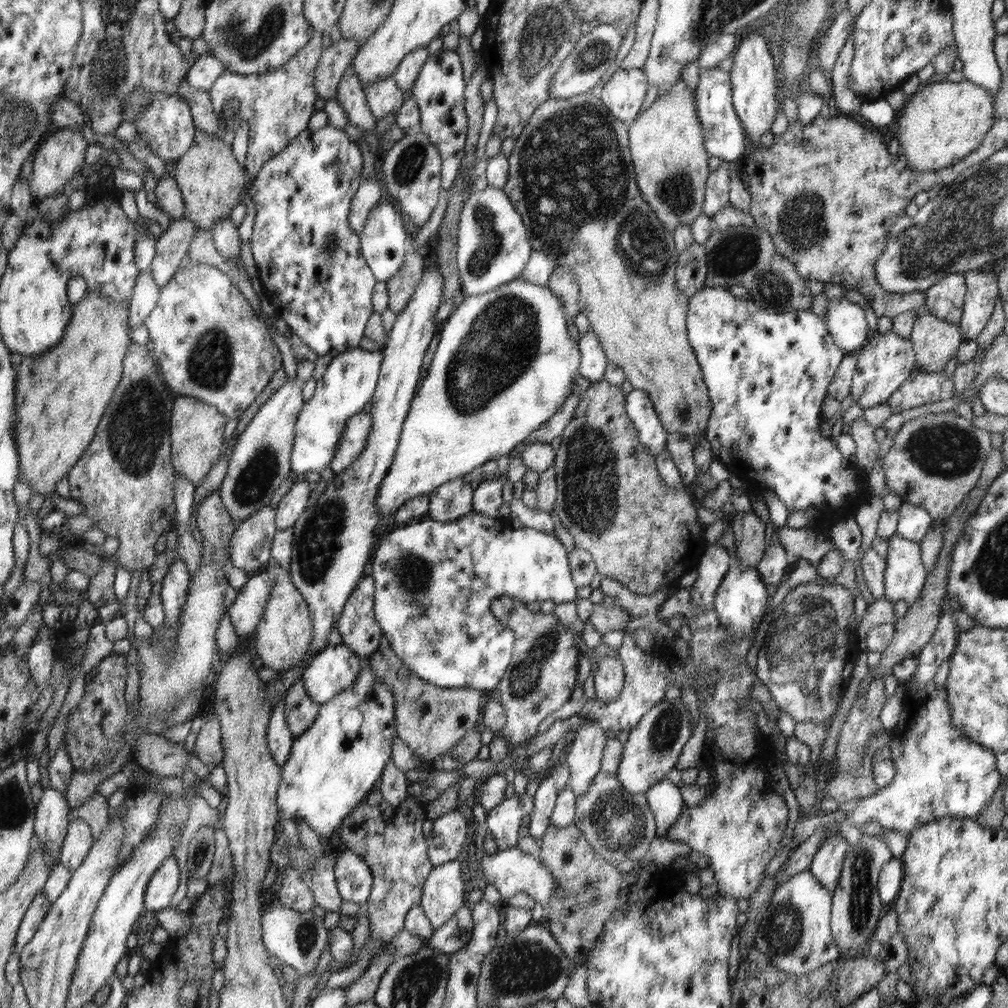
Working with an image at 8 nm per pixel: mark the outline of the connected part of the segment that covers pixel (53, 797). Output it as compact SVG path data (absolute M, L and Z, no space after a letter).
M48 785L38 802L36 829L39 843L52 853L52 868L59 862L60 847L66 836L73 808L66 801L66 794Z

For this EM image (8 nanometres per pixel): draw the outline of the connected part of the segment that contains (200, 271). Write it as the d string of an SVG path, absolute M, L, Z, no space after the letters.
M197 262L192 263L190 266L179 268L176 274L174 274L174 277L170 279L170 282L160 289L156 308L148 315L145 324L149 332L150 350L158 366L162 368L162 376L165 376L166 384L169 384L170 388L174 389L175 395L188 396L200 400L205 404L213 405L221 414L224 414L224 416L228 418L240 419L240 414L242 414L242 412L256 400L256 396L266 388L266 384L270 382L272 374L274 374L278 368L282 368L280 352L278 352L278 348L274 346L274 342L272 342L272 338L270 338L270 334L268 334L264 322L254 314L250 302L248 302L248 300L244 298L244 294L232 284L232 280L228 278L228 275L224 274L224 272L217 267L210 266L206 263Z

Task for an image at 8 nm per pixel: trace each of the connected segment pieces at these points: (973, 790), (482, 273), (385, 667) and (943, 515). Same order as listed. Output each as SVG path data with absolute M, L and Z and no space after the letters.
M912 676L910 681L899 682L898 687L902 693L902 712L896 725L898 734L894 734L894 739L889 742L890 757L894 762L894 780L870 795L870 798L858 801L858 807L846 812L846 822L861 829L868 822L878 822L881 828L906 834L936 819L977 817L1002 784L1000 772L996 769L996 753L966 738L962 730L952 726L952 710L950 702L946 700L946 686L930 682L924 688L918 688L913 684Z
M488 185L486 189L479 190L474 187L473 192L462 207L455 244L456 266L460 275L460 296L484 295L520 277L534 251L533 243L528 234L529 229L526 228L521 213L510 201L508 194L504 193L503 188Z
M384 634L378 650L367 661L377 679L394 693L397 736L424 761L434 762L436 756L453 750L480 720L480 708L484 702L482 691L475 688L440 688L415 676L409 665L392 650Z
M952 411L926 414L902 424L892 443L887 454L880 458L886 490L897 494L908 504L926 509L934 520L947 519L962 504L978 483L985 460L992 451L990 433L975 428L966 418Z

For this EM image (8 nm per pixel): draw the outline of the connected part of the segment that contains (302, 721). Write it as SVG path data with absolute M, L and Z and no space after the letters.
M302 680L288 690L284 700L284 714L291 733L297 738L317 722L321 705L314 701Z

